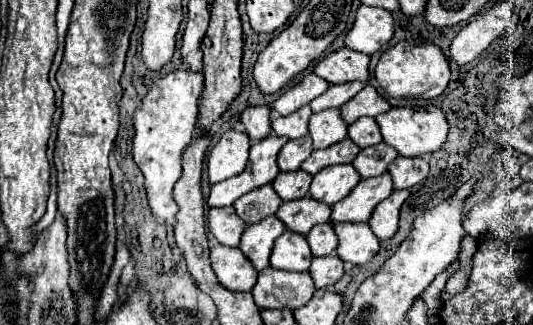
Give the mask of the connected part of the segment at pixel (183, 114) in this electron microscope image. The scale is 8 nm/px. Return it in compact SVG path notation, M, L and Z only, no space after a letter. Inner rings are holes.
M173 71L155 81L149 93L143 97L141 107L133 115L133 161L143 171L145 191L151 213L157 221L169 223L177 215L177 203L173 199L173 185L181 177L181 153L195 135L195 123L199 115L197 101L203 91L203 75L193 71Z

